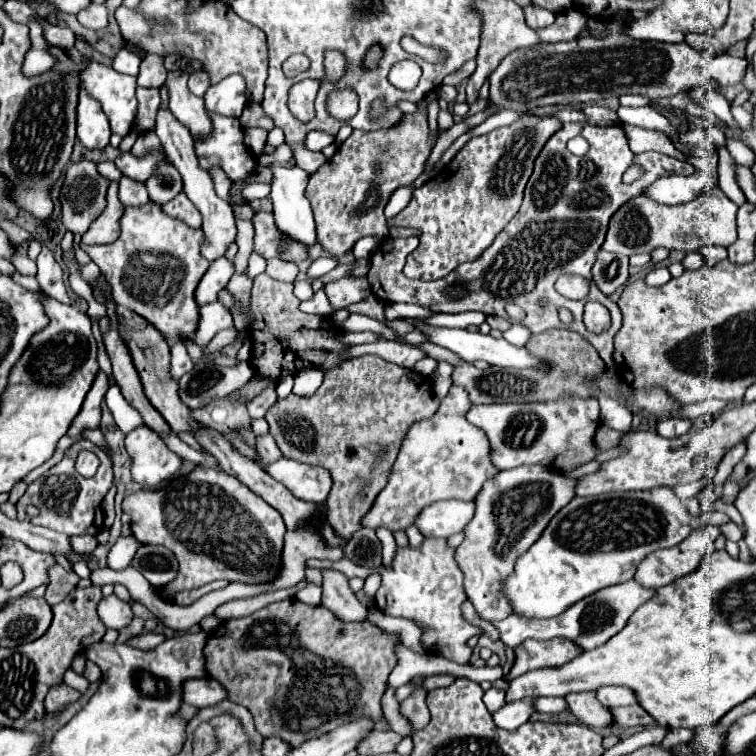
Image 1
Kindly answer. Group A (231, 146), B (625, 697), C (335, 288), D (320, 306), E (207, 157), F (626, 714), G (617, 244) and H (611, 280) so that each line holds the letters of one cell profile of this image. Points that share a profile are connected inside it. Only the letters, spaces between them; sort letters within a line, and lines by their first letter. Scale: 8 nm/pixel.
A E
B
C
D
F
G
H

